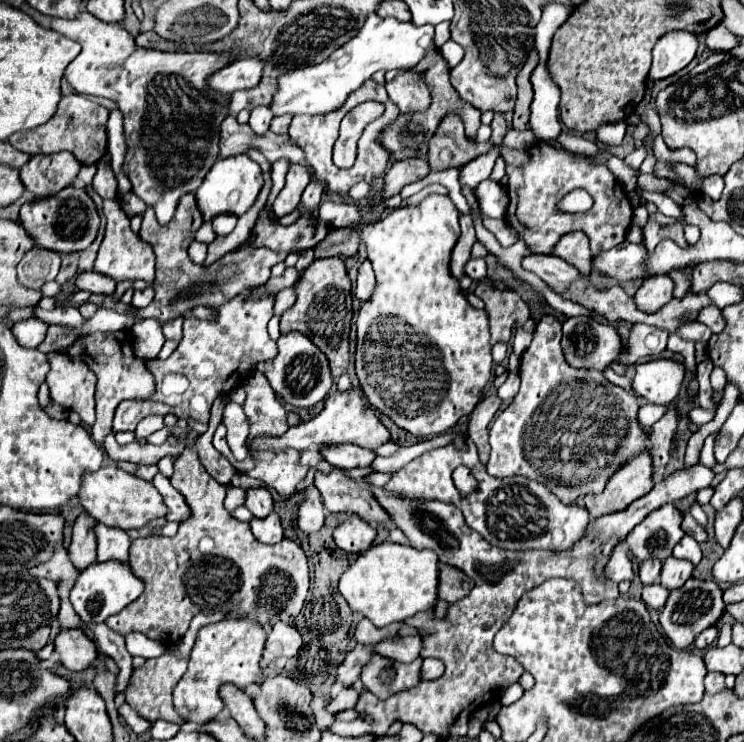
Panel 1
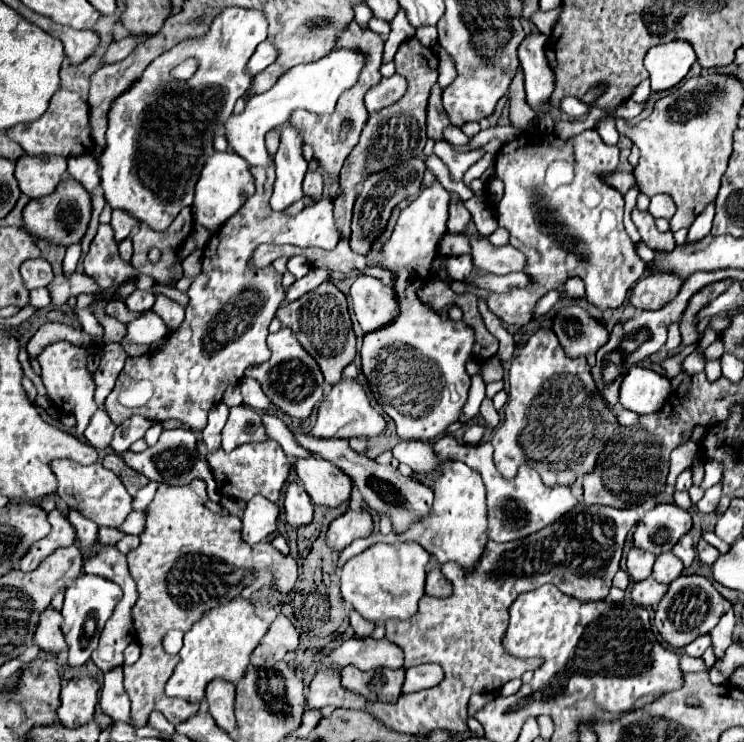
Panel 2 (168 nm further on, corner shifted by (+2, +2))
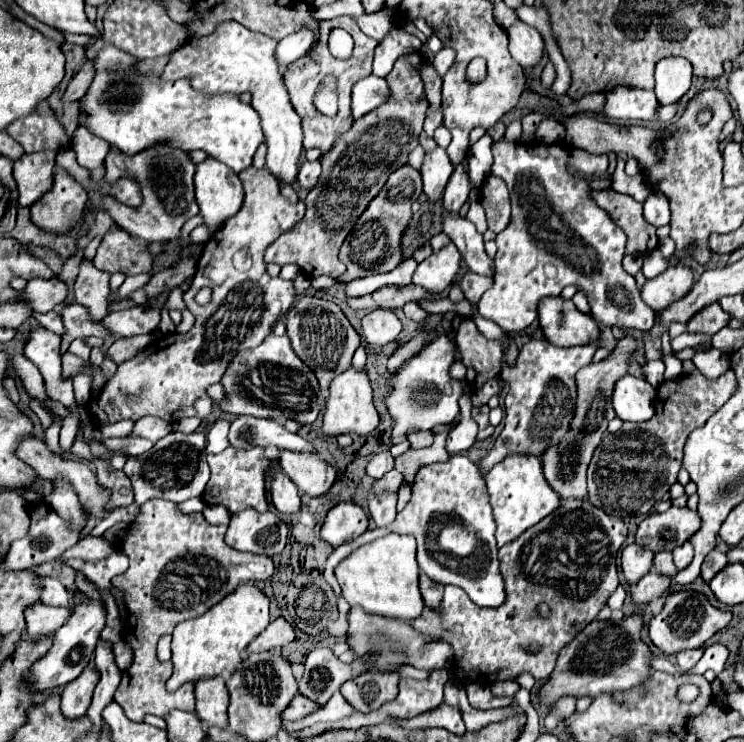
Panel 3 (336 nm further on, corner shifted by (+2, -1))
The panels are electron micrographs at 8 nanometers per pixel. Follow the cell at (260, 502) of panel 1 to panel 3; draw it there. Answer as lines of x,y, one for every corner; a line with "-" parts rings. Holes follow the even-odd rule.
244,509
232,515
230,527
226,531
226,543
238,551
274,557
276,553
282,553
288,539
288,527
286,535
280,535
280,527
282,525
276,513

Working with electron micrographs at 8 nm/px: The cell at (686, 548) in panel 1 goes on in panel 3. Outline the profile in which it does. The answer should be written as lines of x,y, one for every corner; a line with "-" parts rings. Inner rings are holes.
686,541
684,545
680,545
680,547
676,547
672,553
674,553
674,565
676,565
678,569
688,567
688,565
690,565
690,561
692,561
692,555
694,555
692,545
690,545
688,541

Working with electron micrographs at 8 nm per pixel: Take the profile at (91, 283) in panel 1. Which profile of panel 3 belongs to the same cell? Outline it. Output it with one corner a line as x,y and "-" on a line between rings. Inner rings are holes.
30,279
26,289
22,291
22,299
32,303
32,309
38,313
48,313
52,309
58,309
60,303
64,303
68,295
68,285
58,279

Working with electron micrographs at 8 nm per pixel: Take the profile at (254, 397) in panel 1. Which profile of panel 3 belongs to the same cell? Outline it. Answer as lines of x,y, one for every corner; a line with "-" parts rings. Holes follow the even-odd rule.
232,447
224,449
222,453
208,455
208,465
212,477
208,487
202,495
204,503
208,505
224,505
230,513
238,513
246,507
254,507
258,513
268,511
266,501
266,475
270,471
272,461
264,455
264,449
250,449
250,451
232,451

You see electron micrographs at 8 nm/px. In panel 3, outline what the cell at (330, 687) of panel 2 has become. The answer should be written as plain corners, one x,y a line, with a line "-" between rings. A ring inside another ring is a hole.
296,695
292,699
292,703
286,707
286,711
282,713
282,719
286,721
298,721
298,719
304,719
306,715
314,713
316,709
320,709
318,703
312,703
312,699
304,699
304,695

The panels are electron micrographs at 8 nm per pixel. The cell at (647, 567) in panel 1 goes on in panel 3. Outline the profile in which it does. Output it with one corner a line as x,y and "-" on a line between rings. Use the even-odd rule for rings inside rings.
636,543
626,545
622,551
622,559
620,559
620,567
622,567
626,581
630,585
638,583
638,579
644,577
652,569
652,559
654,559
652,551
642,549

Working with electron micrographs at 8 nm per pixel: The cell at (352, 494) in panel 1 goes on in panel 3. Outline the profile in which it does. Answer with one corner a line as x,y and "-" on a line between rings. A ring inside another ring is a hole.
282,451
280,465
296,487
308,497
326,495
336,481
336,469
318,455

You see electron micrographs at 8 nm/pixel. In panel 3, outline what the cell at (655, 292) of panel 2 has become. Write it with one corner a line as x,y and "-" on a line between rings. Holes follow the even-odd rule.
676,263
676,265
670,265
658,277
648,279
644,283
640,295
644,297
644,303
652,311
662,311
676,299
684,297
684,293
692,287
692,283
694,283
692,271
688,267
684,267
682,263

